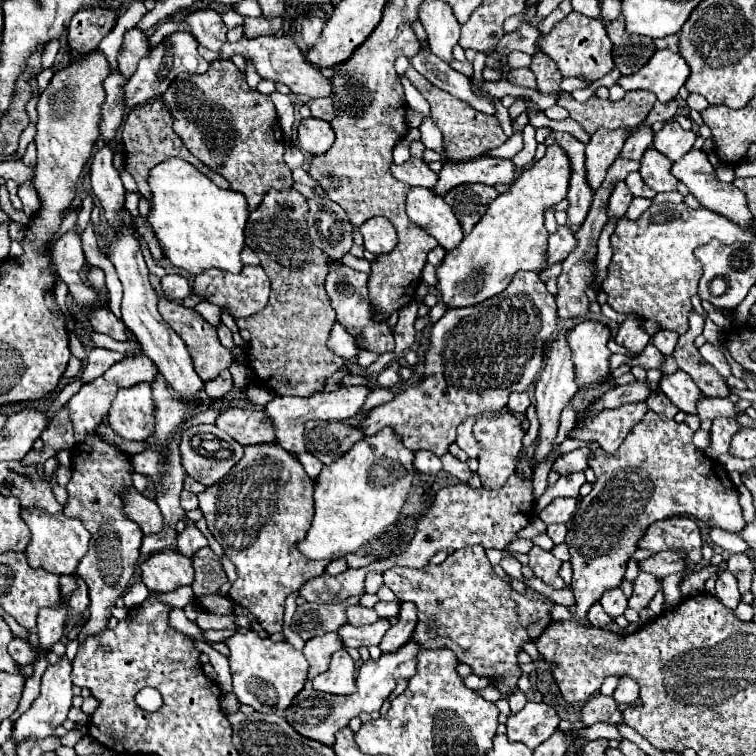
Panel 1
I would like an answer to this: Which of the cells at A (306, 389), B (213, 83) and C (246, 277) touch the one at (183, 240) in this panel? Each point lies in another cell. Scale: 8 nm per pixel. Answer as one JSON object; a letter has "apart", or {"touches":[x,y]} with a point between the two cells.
{"A":{"touches":[244,228]},"B":{"touches":[243,196]},"C":{"touches":[220,269]}}

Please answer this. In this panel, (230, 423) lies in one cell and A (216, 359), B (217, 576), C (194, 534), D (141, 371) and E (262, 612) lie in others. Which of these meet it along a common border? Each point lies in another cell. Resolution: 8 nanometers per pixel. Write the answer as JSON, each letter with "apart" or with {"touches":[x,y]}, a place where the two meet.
{"A":"apart","B":"apart","C":"apart","D":"apart","E":{"touches":[259,443]}}

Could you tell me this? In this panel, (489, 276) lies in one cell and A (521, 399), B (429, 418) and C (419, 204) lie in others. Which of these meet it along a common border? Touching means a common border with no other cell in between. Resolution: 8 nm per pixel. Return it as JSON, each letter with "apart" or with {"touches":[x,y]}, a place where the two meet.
{"A":"apart","B":{"touches":[497,293]},"C":{"touches":[457,245]}}

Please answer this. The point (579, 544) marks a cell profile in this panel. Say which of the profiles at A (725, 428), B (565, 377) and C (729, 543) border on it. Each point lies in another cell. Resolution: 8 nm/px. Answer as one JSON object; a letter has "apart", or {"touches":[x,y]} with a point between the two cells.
{"A":{"touches":[709,456]},"B":"apart","C":{"touches":[723,529]}}

